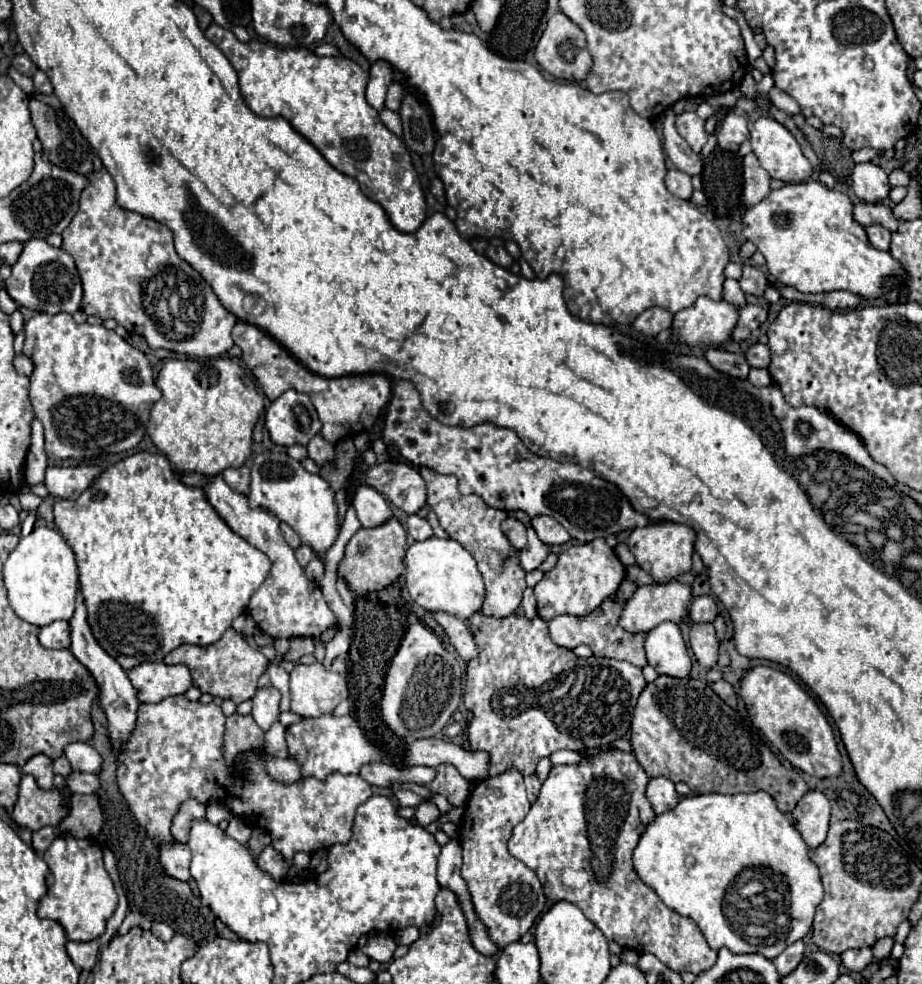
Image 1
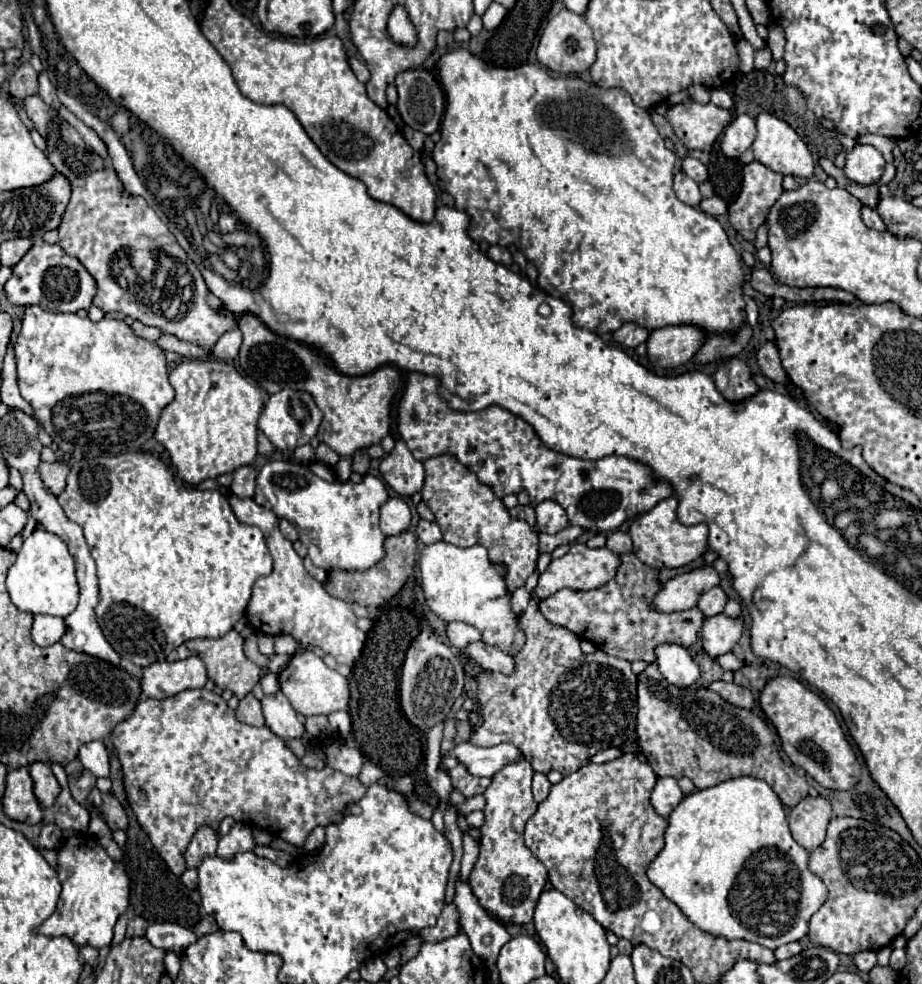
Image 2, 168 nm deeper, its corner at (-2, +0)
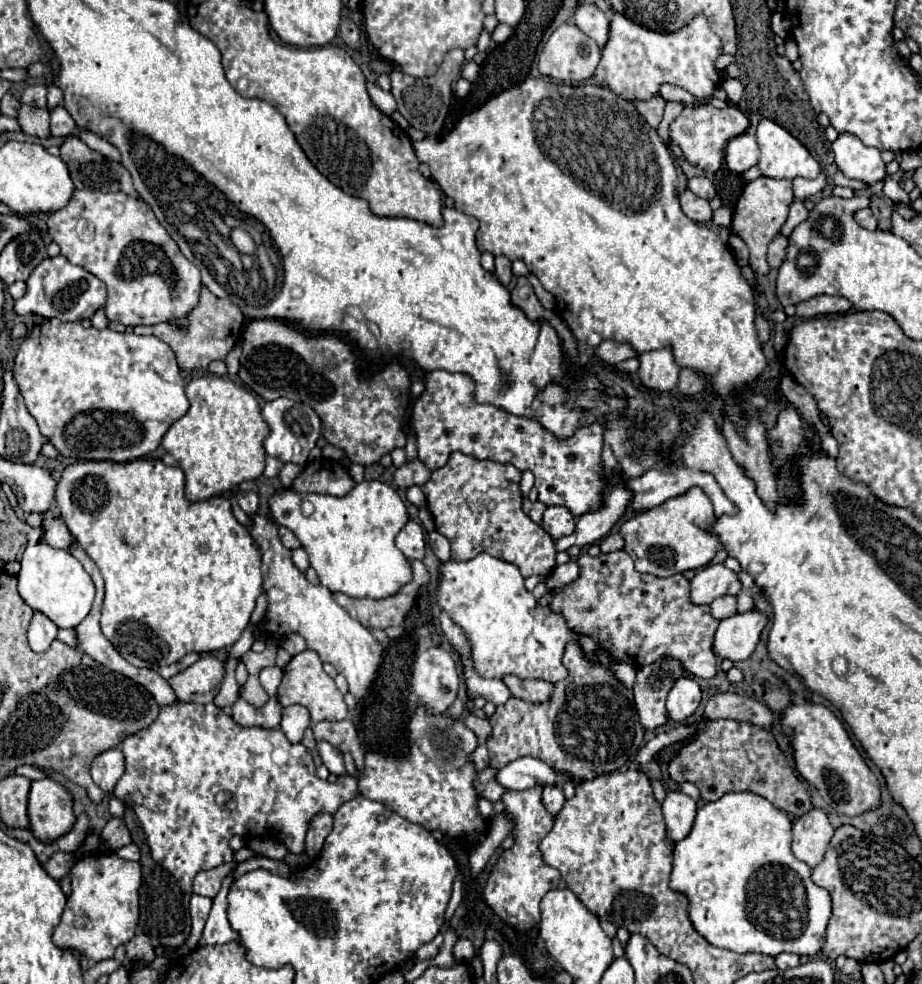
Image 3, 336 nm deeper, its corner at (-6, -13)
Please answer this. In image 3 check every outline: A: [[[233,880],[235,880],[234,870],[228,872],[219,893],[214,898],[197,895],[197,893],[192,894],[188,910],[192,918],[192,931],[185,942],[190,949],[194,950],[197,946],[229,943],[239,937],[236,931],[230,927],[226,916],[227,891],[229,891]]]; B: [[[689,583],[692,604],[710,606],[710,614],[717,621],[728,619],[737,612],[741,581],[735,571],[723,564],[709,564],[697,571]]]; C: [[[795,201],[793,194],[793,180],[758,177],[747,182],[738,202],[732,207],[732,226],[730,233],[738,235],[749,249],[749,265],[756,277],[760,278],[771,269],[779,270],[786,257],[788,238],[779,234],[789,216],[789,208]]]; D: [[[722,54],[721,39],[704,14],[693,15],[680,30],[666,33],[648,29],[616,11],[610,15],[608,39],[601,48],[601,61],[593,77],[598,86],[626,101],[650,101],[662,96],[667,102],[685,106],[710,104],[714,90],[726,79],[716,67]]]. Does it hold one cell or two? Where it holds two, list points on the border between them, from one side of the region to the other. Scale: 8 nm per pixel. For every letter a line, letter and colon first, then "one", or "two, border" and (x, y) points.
A: two, border (213, 898), (202, 932), (196, 942), (197, 945)
B: two, border (736, 596), (732, 594), (717, 596), (708, 605)
C: two, border (779, 234), (768, 244), (766, 250), (766, 261), (770, 269)
D: two, border (661, 95), (659, 89), (665, 83), (669, 83), (680, 86), (699, 98), (711, 97)

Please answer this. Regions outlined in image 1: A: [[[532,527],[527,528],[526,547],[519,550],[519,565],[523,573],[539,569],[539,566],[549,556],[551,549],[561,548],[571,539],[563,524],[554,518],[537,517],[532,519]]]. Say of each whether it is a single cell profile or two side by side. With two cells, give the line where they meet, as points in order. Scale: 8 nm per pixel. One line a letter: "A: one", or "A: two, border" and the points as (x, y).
A: two, border (532, 527), (537, 537), (551, 548)

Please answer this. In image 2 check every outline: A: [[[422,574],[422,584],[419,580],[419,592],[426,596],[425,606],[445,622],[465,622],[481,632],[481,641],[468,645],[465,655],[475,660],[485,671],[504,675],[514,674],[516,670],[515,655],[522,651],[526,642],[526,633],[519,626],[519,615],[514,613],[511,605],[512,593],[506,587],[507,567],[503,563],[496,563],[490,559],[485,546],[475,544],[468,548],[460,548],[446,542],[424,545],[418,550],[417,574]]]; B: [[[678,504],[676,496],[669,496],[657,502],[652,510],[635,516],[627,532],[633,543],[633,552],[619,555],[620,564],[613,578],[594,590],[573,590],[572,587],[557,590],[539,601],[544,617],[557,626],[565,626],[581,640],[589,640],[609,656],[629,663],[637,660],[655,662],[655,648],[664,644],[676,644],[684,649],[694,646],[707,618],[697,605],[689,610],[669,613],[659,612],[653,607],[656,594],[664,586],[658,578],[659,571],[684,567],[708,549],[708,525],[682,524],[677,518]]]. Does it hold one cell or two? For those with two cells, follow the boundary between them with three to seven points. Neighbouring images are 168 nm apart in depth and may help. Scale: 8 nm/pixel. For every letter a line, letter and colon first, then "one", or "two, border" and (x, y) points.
A: two, border (481, 640), (484, 644), (493, 645), (513, 656)
B: two, border (633, 551), (641, 561), (659, 570)

